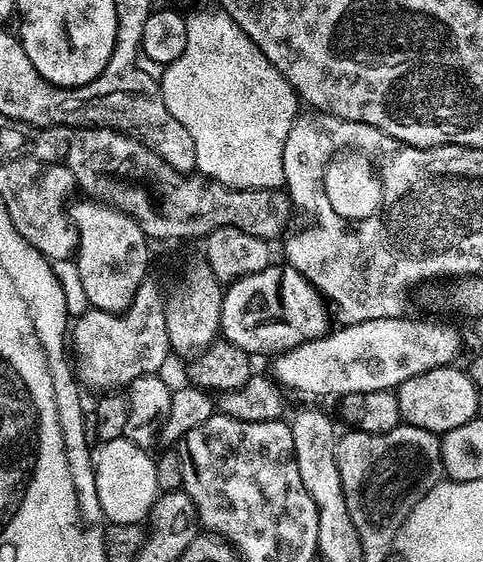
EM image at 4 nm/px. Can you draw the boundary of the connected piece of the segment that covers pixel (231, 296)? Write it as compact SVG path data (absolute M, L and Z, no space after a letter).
M270 263L263 270L244 277L236 277L223 290L223 302L219 315L219 328L222 340L235 344L250 355L269 353L276 355L294 345L305 343L314 337L321 337L328 332L329 309L312 285L292 265L286 263Z

